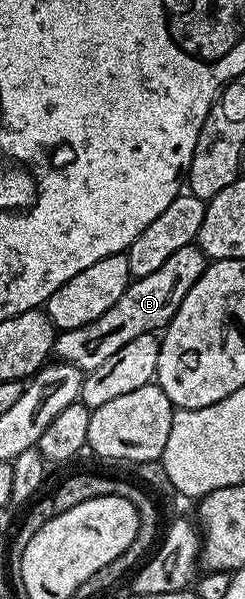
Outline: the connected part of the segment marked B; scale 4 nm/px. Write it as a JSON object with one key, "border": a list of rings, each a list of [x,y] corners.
{"border":[[[192,243],[181,247],[181,251],[173,251],[173,255],[169,255],[169,259],[157,267],[157,271],[134,278],[121,299],[117,299],[117,303],[113,303],[113,307],[109,307],[109,311],[105,311],[105,315],[98,317],[92,325],[62,330],[55,338],[54,356],[66,365],[90,371],[101,367],[109,355],[121,351],[121,347],[137,339],[137,335],[158,334],[166,329],[177,307],[181,307],[181,299],[189,295],[189,287],[201,279],[208,264],[209,259],[198,244]]]}

